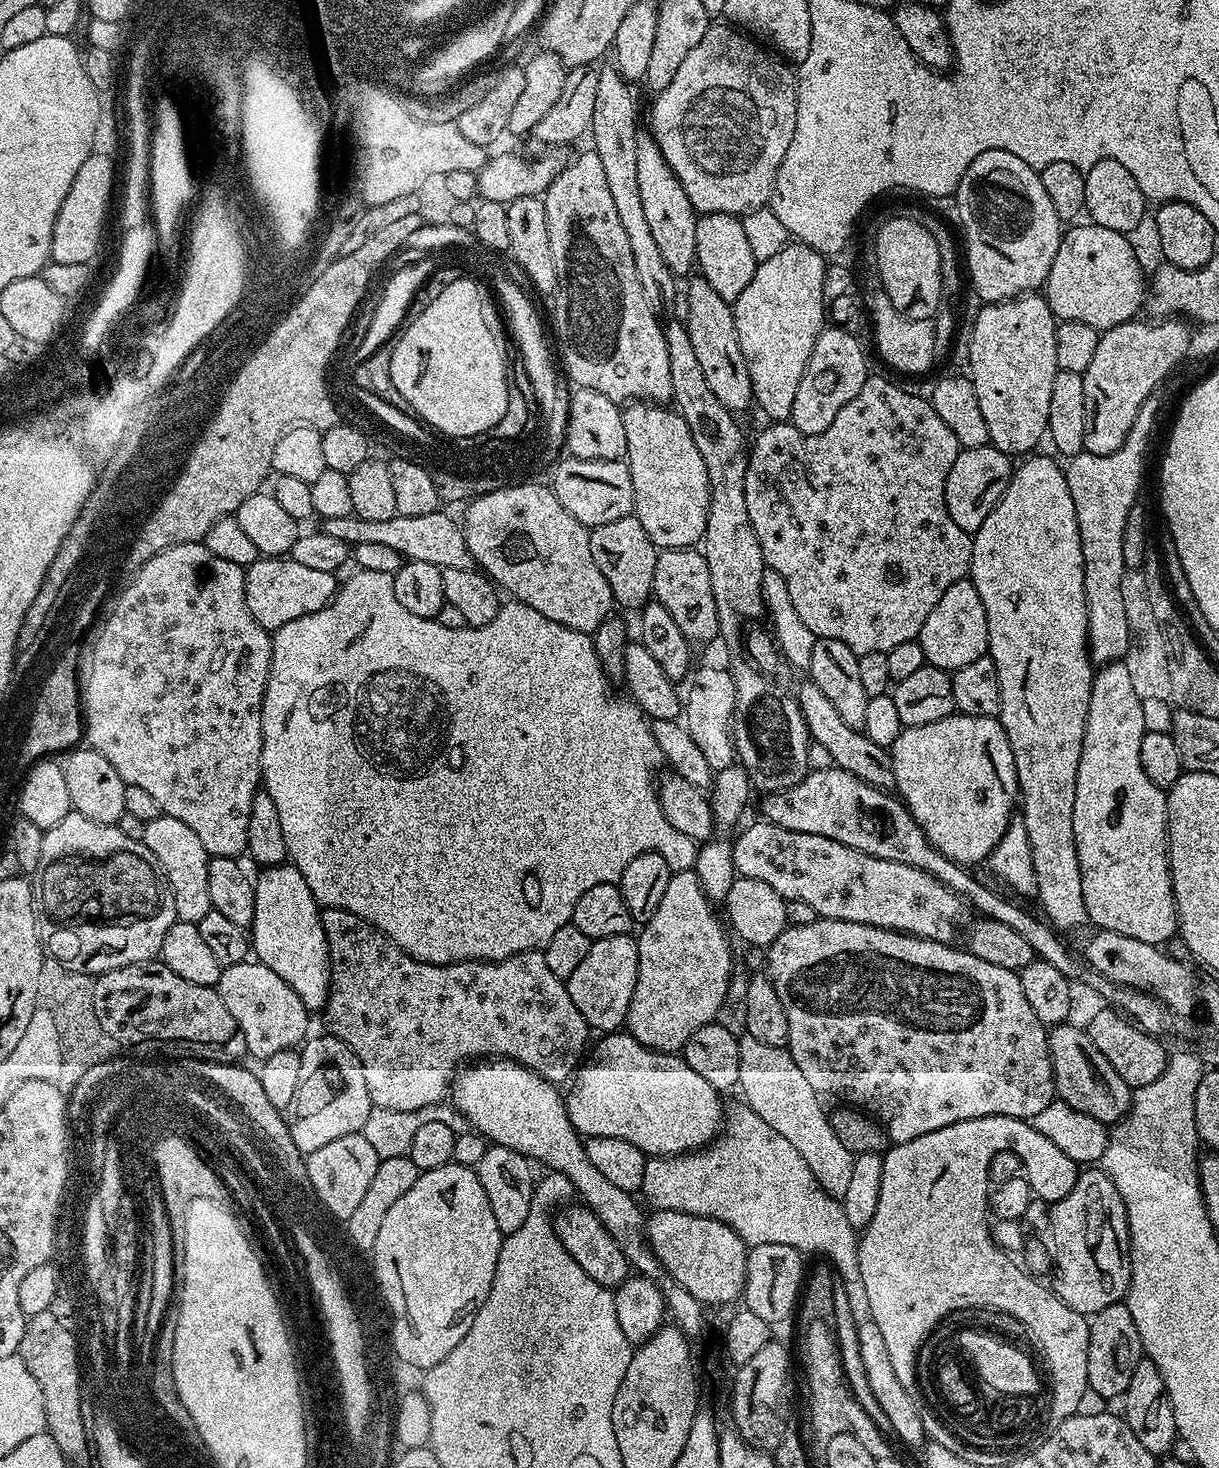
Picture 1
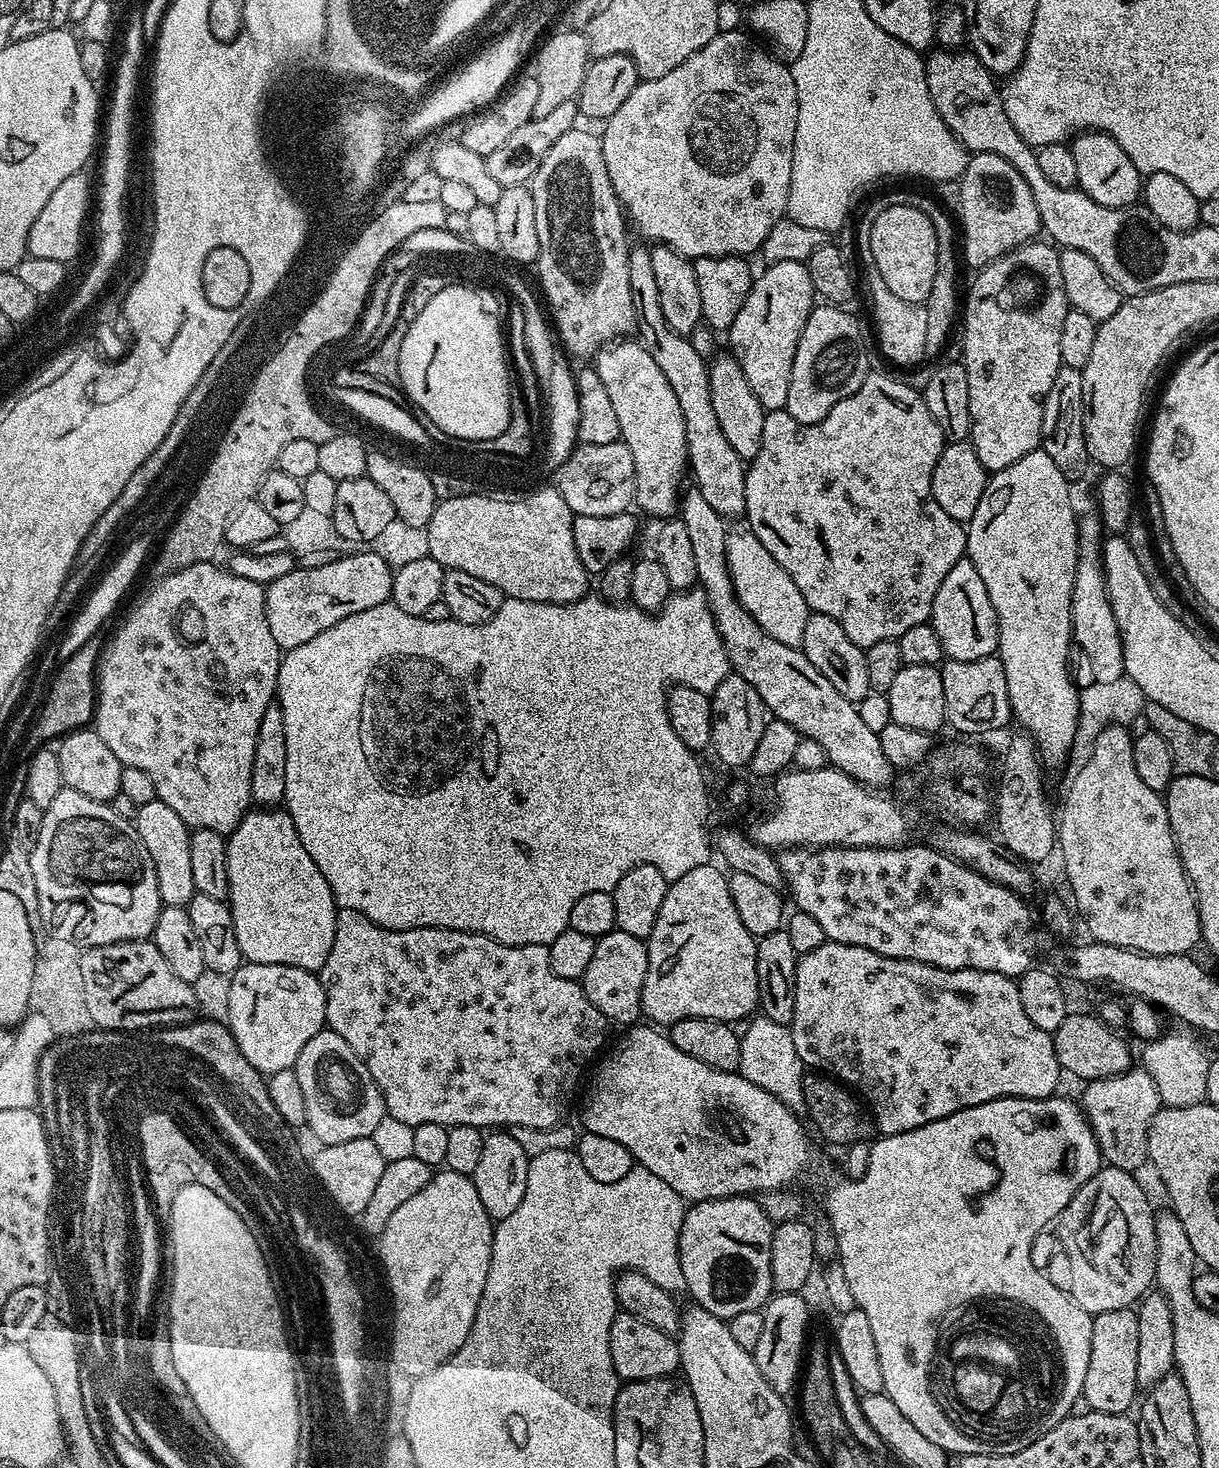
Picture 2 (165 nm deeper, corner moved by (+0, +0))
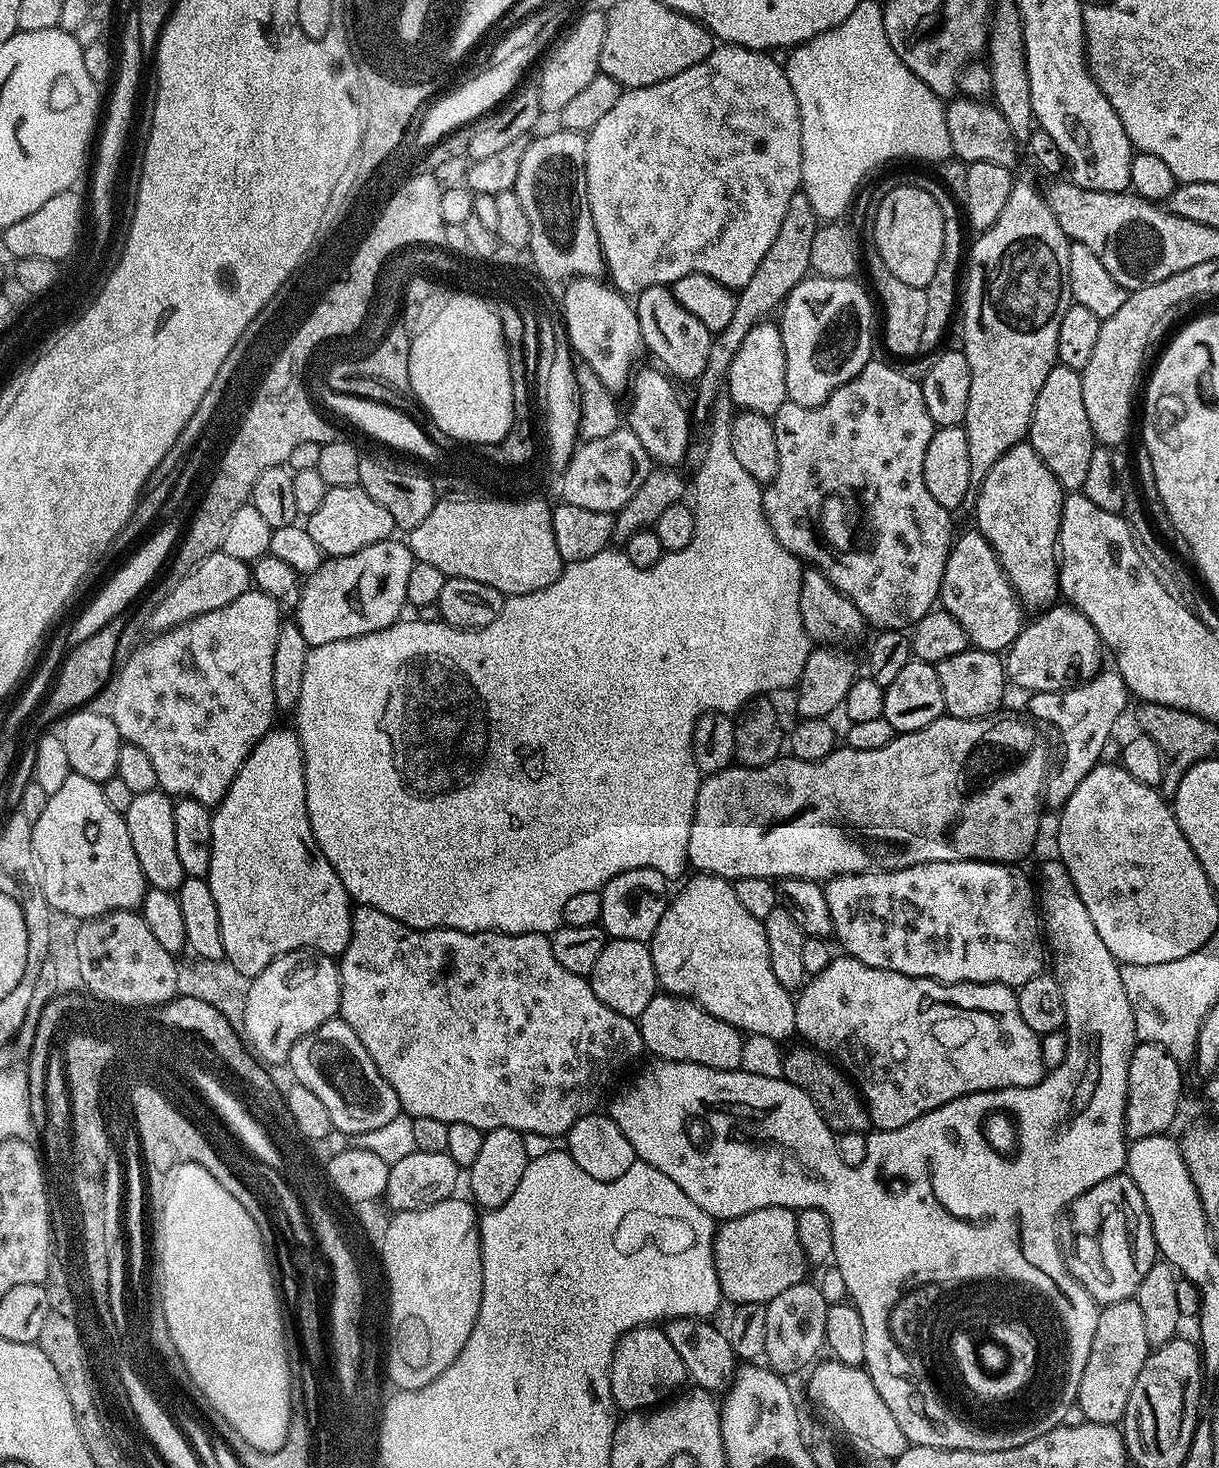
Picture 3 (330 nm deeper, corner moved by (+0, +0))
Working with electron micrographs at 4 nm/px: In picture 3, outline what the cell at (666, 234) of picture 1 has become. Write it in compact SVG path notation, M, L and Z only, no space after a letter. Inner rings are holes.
M662 284L650 286L639 293L635 297L634 307L644 347L656 355L655 363L677 381L699 381L702 370L706 370L706 358L710 358L712 331L702 326L702 322L698 322L698 318L694 318L694 314L690 314L690 310L686 310L678 298L674 298L671 287Z

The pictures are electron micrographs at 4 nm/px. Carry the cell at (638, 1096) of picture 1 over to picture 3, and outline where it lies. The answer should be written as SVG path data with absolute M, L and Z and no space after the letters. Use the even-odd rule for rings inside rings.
M1059 858L1048 860L1040 868L1040 884L1038 880L1038 911L1042 917L1042 932L1046 937L1046 948L1050 953L1050 972L1056 977L1062 1002L1064 1003L1064 1028L1068 1037L1068 1049L1062 1062L1051 1069L1034 1086L1025 1088L997 1088L994 1092L975 1092L957 1100L946 1102L946 1106L938 1106L922 1118L914 1118L914 1122L906 1122L906 1126L898 1126L894 1130L872 1130L867 1133L868 1149L866 1158L857 1166L851 1168L842 1162L838 1154L836 1136L832 1128L818 1114L818 1106L810 1102L810 1098L801 1088L794 1086L789 1080L783 1078L766 1078L762 1074L750 1074L743 1070L731 1072L730 1070L714 1070L710 1066L678 1062L677 1060L653 1059L649 1068L644 1068L632 1080L632 1085L617 1098L612 1104L610 1115L613 1122L626 1134L630 1146L634 1146L636 1158L645 1160L654 1170L662 1170L666 1178L670 1178L682 1189L682 1194L698 1206L698 1210L706 1210L713 1221L723 1222L733 1220L742 1214L750 1214L754 1210L762 1210L770 1206L799 1210L802 1208L821 1208L830 1218L830 1226L834 1234L834 1265L840 1271L840 1280L848 1291L847 1299L856 1307L858 1314L862 1314L862 1327L866 1330L866 1358L863 1367L870 1374L878 1394L888 1396L888 1400L908 1400L908 1404L940 1404L944 1408L944 1416L936 1420L936 1416L900 1416L898 1426L908 1440L909 1445L921 1444L935 1448L953 1448L954 1450L978 1450L979 1452L997 1452L1010 1450L1038 1438L1038 1434L1046 1434L1050 1430L1059 1428L1064 1422L1066 1410L1076 1403L1078 1386L1082 1378L1082 1370L1086 1370L1086 1358L1090 1358L1090 1342L1094 1342L1094 1326L1098 1326L1100 1308L1096 1299L1091 1296L1082 1285L1073 1278L1066 1263L1066 1256L1060 1253L1060 1240L1056 1237L1056 1219L1060 1211L1067 1209L1083 1192L1098 1186L1098 1182L1106 1182L1106 1178L1119 1176L1125 1171L1128 1163L1128 1145L1124 1131L1124 1111L1128 1101L1128 1071L1132 1061L1132 1051L1138 1043L1136 1027L1134 1026L1134 1010L1130 1010L1130 998L1126 998L1126 989L1122 986L1120 977L1120 964L1106 950L1106 942L1098 935L1094 921L1090 918L1082 898L1078 898L1078 890L1074 890L1074 878L1070 878L1070 870ZM990 1112L1007 1112L1016 1122L1018 1129L1018 1147L1014 1155L1009 1158L1005 1153L994 1150L990 1142L984 1137L984 1120ZM944 1204L964 1204L956 1212L956 1216L948 1213ZM1010 1214L1020 1214L1018 1220L998 1236L998 1244L990 1264L986 1266L984 1274L980 1276L974 1292L972 1302L958 1302L954 1304L954 1290L946 1288L940 1290L934 1300L926 1306L926 1310L916 1320L914 1328L914 1352L916 1368L896 1352L896 1344L888 1340L888 1328L884 1328L884 1316L888 1316L888 1304L896 1300L896 1292L904 1288L904 1284L916 1284L916 1280L948 1280L948 1276L970 1276L980 1252L990 1236L990 1230L1000 1228L1000 1222Z

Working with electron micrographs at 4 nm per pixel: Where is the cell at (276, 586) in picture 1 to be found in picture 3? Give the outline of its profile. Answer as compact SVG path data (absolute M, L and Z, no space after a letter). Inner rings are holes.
M389 538L382 542L374 542L374 546L366 546L362 550L358 550L354 554L349 556L333 556L325 559L320 568L316 572L309 575L307 579L303 581L302 587L299 589L300 601L296 604L296 623L299 629L303 632L303 637L306 638L306 642L309 646L317 648L322 646L326 642L338 642L339 640L345 640L346 638L358 638L359 636L365 636L371 632L377 632L383 628L389 628L392 624L395 624L397 620L401 619L403 608L406 608L408 599L406 598L406 586L410 582L410 570L414 563L414 557L411 550L408 549L407 543L403 539L396 540L397 538Z

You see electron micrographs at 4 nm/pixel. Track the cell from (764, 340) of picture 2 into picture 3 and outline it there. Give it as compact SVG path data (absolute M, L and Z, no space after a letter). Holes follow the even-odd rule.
M765 322L754 326L754 330L746 334L742 346L738 346L738 354L734 354L734 362L730 362L726 393L737 409L757 412L769 418L775 416L782 405L789 403L786 390L786 354L779 323Z

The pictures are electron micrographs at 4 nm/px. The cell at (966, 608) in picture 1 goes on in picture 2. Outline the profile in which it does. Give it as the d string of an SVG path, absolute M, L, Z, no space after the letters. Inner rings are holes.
M962 559L954 562L950 574L942 578L942 586L938 586L938 594L934 594L934 606L930 623L934 634L938 634L938 642L942 642L942 650L949 660L973 660L993 655L1000 647L996 611L990 602L990 594L986 594L986 586L974 570L974 562Z

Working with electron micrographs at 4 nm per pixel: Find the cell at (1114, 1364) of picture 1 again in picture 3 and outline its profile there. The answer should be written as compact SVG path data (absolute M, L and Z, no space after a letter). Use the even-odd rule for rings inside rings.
M1135 1298L1100 1308L1094 1342L1090 1342L1090 1358L1086 1358L1086 1370L1082 1370L1076 1395L1076 1403L1087 1423L1119 1425L1123 1421L1130 1390L1134 1390L1134 1382L1138 1382L1138 1374L1142 1374L1149 1351L1142 1310Z

